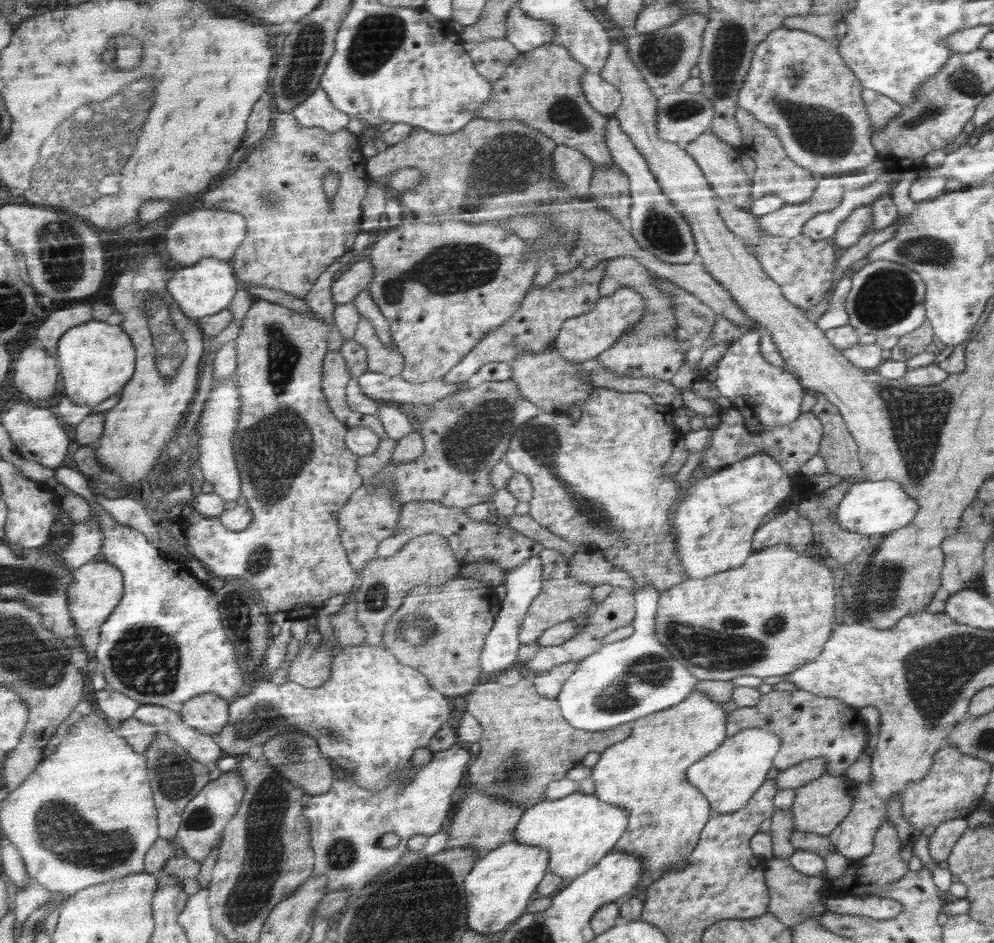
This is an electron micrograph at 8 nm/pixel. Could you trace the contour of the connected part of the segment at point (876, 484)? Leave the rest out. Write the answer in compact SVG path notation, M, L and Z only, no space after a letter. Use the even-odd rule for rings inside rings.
M866 480L864 483L860 482L860 484L854 484L848 488L848 492L841 501L840 507L836 508L835 514L838 525L842 525L851 533L884 535L912 523L918 510L920 510L918 500L908 496L906 490L902 490L902 486L898 482Z

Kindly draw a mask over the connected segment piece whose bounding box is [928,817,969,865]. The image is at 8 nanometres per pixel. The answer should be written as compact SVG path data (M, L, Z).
M958 817L942 822L936 826L935 832L928 836L929 853L932 859L939 864L945 865L946 860L952 854L957 840L968 830L967 817Z

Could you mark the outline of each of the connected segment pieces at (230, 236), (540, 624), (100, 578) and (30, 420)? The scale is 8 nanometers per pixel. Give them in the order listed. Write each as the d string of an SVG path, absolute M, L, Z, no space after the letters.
M202 208L176 220L176 224L168 230L167 248L172 252L170 256L175 264L193 265L210 257L232 261L237 255L238 247L244 242L247 231L246 222L238 212Z
M544 549L538 554L542 561L542 582L541 591L532 601L530 608L526 612L518 630L518 641L522 645L536 642L540 635L549 631L550 628L569 619L578 619L578 614L586 612L594 602L592 602L592 586L582 584L576 580L570 580L570 570L568 564L556 564L556 549Z
M99 559L74 571L76 582L70 588L70 610L80 630L101 628L117 611L125 599L125 573L121 568Z
M33 404L12 406L8 414L4 414L2 423L9 432L17 452L23 458L34 460L34 462L56 470L64 466L69 454L73 453L72 438L66 432L63 420L46 408L33 406Z

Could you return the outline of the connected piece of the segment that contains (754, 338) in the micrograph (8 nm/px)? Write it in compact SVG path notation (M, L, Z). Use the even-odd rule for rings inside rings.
M760 323L744 330L744 336L738 341L729 343L726 354L718 361L716 369L716 388L722 396L732 402L732 407L742 414L745 427L752 435L762 433L766 427L786 425L797 420L800 414L800 402L804 402L800 382L774 366L762 356L761 338L765 330Z

